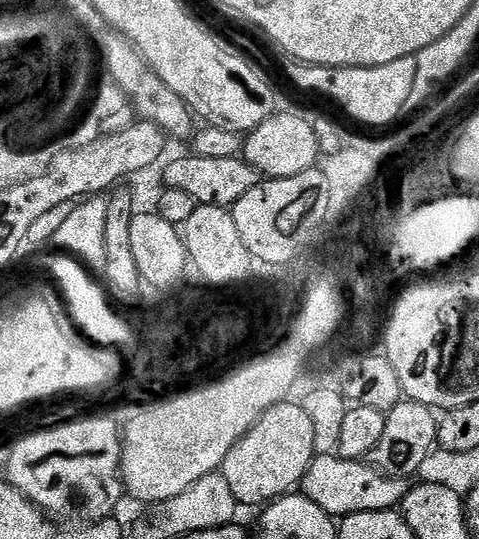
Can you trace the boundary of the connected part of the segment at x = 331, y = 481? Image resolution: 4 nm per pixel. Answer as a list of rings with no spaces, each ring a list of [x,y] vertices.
[[[319,453],[310,463],[308,472],[300,483],[301,493],[312,499],[324,512],[332,516],[345,516],[356,512],[394,510],[401,507],[404,496],[410,491],[411,483],[405,478],[389,478],[380,473],[366,460],[339,458],[337,453]]]

